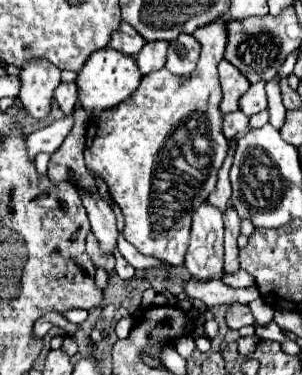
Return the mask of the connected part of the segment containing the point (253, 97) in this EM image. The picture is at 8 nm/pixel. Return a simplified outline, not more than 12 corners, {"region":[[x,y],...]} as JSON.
{"region":[[266,81],[250,85],[240,109],[250,117],[266,109]]}

